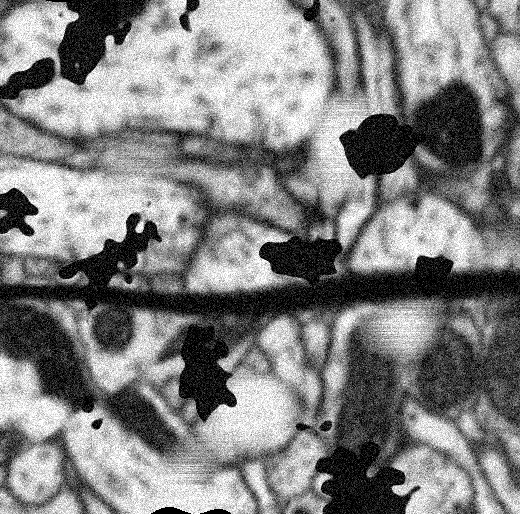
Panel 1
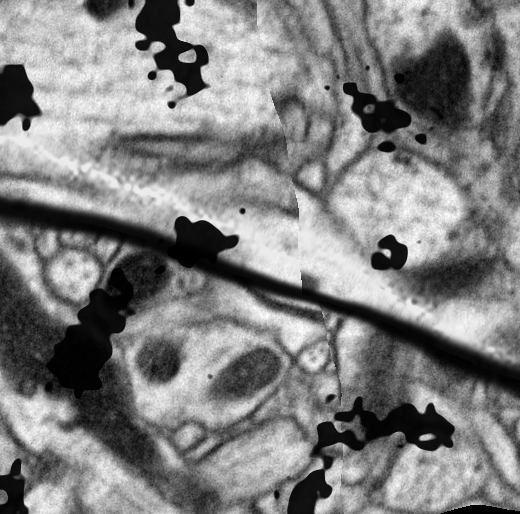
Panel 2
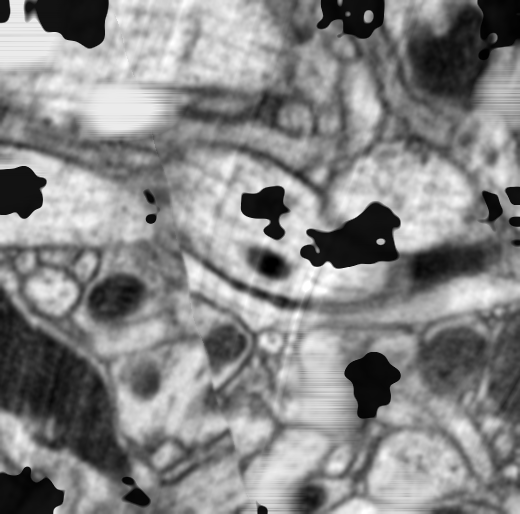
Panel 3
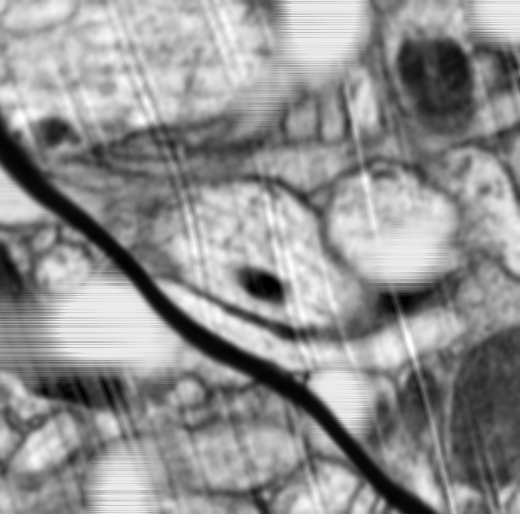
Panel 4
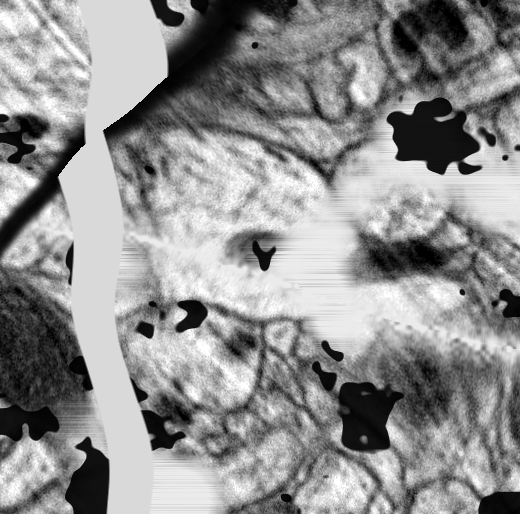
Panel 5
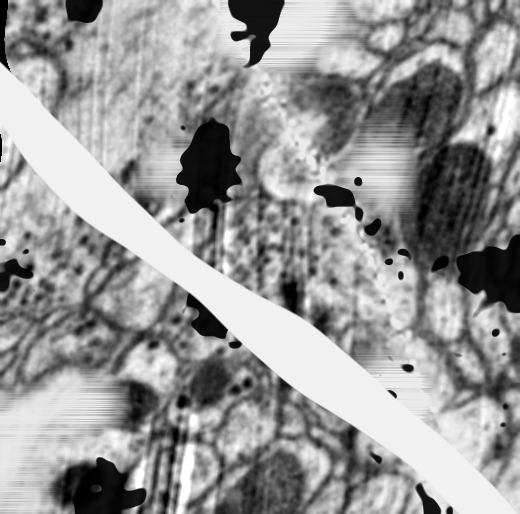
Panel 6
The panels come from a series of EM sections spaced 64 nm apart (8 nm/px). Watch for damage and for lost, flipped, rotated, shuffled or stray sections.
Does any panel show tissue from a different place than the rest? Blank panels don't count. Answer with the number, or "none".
6

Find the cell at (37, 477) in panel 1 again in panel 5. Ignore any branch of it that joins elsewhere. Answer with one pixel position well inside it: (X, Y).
(34, 462)

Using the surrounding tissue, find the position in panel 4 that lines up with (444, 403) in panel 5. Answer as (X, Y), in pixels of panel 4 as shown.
(394, 431)

